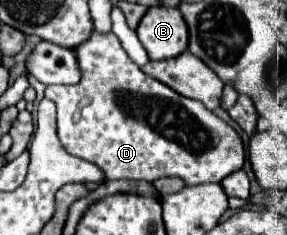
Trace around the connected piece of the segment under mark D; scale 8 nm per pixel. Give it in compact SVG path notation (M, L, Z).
M93 30L91 36L79 44L75 48L75 56L77 56L77 62L79 62L79 70L81 70L81 80L77 84L71 84L71 86L57 86L57 84L49 84L45 86L45 98L53 100L55 106L57 106L57 132L59 132L59 140L61 140L61 146L71 154L71 156L77 156L81 160L87 160L95 166L99 166L105 174L107 180L145 180L145 182L155 182L159 178L181 178L185 184L193 186L193 184L207 184L207 182L215 182L219 184L225 176L229 176L231 172L239 170L245 162L245 148L243 148L243 142L239 138L239 134L227 124L223 122L221 118L217 118L211 110L207 110L201 102L197 100L189 100L181 94L177 94L175 90L171 90L169 86L161 84L159 80L147 76L145 72L141 72L141 68L137 68L129 56L125 54L125 50L121 48L121 42L119 38L113 34L113 32L97 32Z

